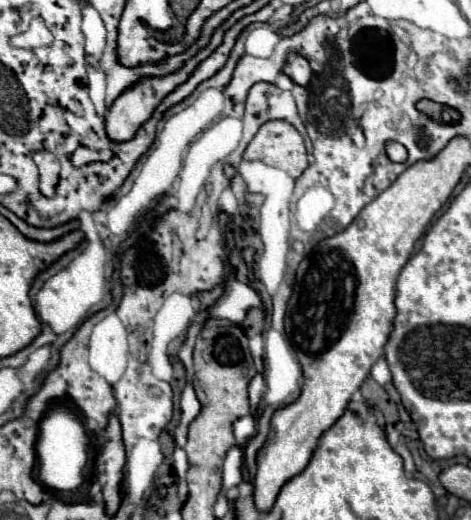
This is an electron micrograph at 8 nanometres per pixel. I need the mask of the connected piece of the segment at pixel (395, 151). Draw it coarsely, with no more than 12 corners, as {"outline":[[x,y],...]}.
{"outline":[[387,142],[385,150],[393,162],[405,162],[407,150],[397,142]]}

